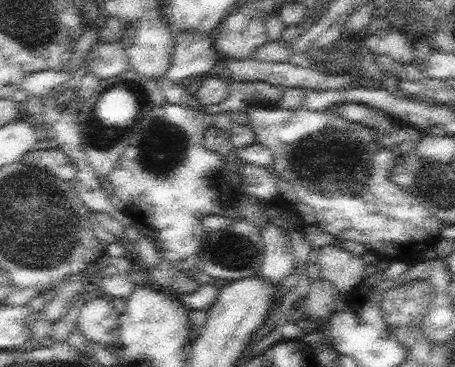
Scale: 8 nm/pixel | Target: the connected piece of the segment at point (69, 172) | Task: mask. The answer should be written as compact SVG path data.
M60 147L44 150L30 149L25 154L23 162L29 166L43 168L49 174L53 174L56 180L71 181L76 178L77 166Z

